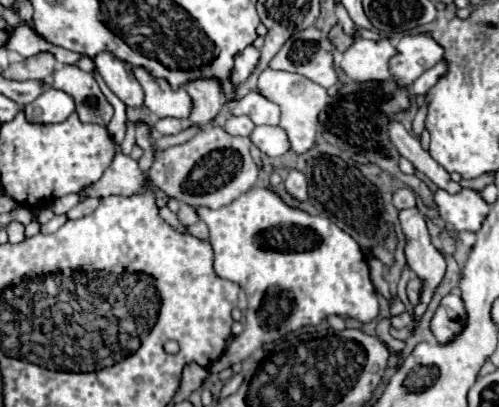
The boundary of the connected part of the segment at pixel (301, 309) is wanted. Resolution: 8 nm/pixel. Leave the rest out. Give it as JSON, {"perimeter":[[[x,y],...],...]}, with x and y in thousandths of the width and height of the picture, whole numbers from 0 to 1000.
{"perimeter":[[[509,459],[445,514],[389,509],[389,518],[421,563],[417,592],[429,612],[433,676],[477,695],[497,735],[489,813],[457,843],[449,872],[433,892],[425,892],[421,916],[441,916],[465,902],[469,892],[481,892],[525,848],[549,843],[569,823],[597,813],[601,803],[641,799],[661,774],[677,774],[685,784],[713,784],[721,794],[741,794],[758,779],[758,720],[741,686],[737,641],[721,602],[657,533],[621,528],[605,514],[573,504],[561,479],[541,459]]]}

